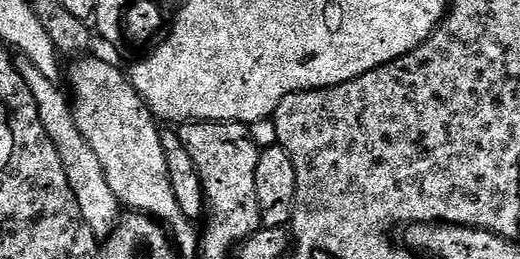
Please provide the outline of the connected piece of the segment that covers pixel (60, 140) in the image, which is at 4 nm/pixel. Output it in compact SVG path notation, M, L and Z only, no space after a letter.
M21 59L17 63L17 70L30 88L35 103L38 104L39 120L46 129L46 134L58 149L63 167L66 168L66 180L70 180L70 188L74 188L74 200L78 200L78 208L82 208L82 220L98 236L111 234L112 229L122 217L120 201L114 196L110 183L106 181L106 172L102 172L102 164L98 156L87 144L78 130L76 118L73 116L69 97L60 90L60 86L47 80L46 76L29 61Z

